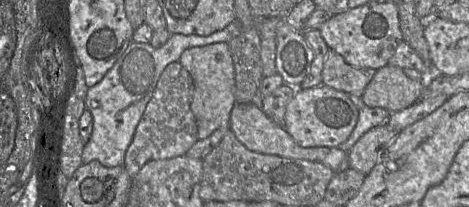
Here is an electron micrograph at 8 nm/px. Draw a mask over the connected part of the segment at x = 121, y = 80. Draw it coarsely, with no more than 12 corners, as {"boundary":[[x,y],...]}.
{"boundary":[[210,35],[131,41],[84,101],[93,129],[82,162],[123,165],[165,67],[188,48],[229,43]]}

